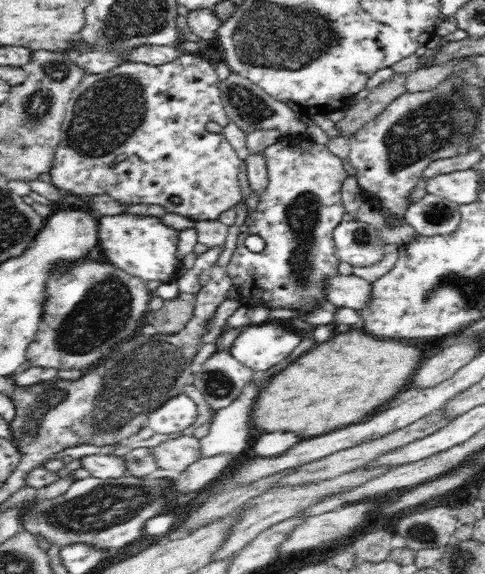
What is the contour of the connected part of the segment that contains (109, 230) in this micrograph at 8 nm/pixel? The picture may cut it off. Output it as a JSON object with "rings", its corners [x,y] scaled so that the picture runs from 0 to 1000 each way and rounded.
{"rings":[[[291,375],[208,376],[202,385],[204,420],[212,444],[235,463],[252,467],[272,479],[305,491],[328,488],[334,493],[355,490],[375,460],[363,446],[371,404],[344,394],[322,378]]]}

